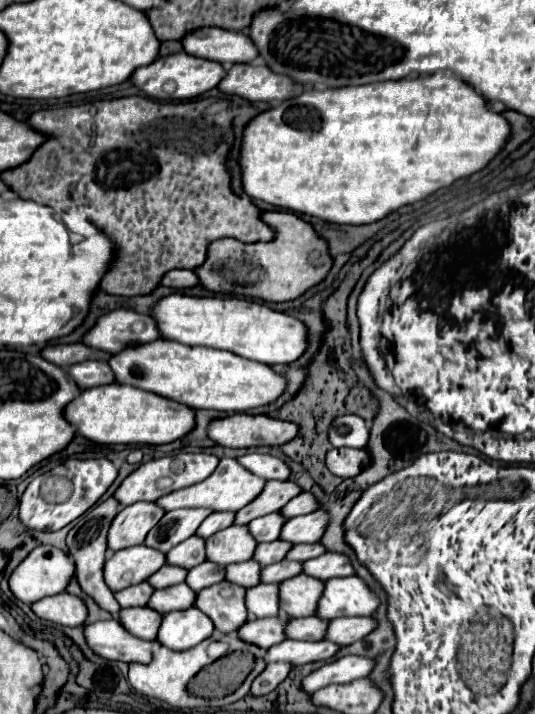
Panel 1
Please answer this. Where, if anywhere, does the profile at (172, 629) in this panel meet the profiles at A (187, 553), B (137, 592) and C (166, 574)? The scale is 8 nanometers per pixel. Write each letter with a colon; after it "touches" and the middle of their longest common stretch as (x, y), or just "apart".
A: apart
B: apart
C: apart

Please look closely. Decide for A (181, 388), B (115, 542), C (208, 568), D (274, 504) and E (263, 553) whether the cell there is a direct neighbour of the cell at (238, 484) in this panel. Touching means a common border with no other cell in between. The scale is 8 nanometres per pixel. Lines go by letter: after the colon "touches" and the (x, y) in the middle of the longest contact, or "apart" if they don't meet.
A: apart
B: touches (160, 505)
C: apart
D: touches (253, 499)
E: apart

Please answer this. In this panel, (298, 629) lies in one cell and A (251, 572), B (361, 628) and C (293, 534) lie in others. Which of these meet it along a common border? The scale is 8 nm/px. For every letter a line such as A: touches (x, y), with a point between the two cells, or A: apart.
A: apart
B: touches (327, 629)
C: apart

